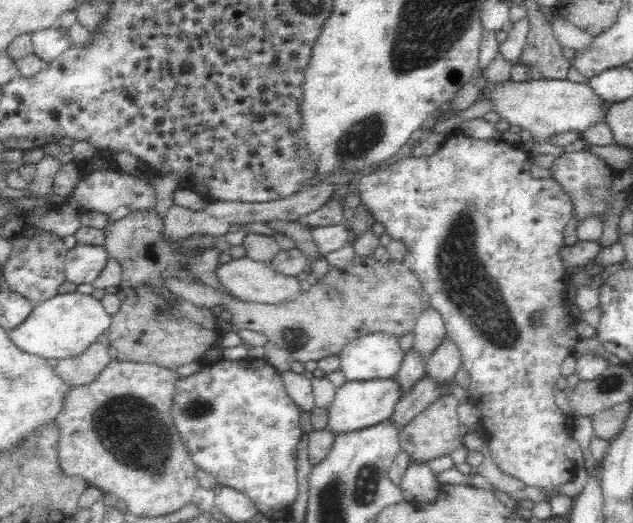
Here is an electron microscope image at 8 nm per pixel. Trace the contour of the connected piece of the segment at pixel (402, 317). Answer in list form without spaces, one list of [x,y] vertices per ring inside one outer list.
[[[355,254],[354,258],[342,269],[330,266],[330,272],[318,279],[317,283],[310,284],[307,293],[300,292],[290,301],[284,301],[280,304],[243,301],[236,297],[230,297],[228,293],[218,291],[218,289],[209,287],[204,283],[174,277],[165,280],[165,288],[171,290],[175,296],[180,296],[183,300],[204,309],[211,309],[218,304],[222,305],[232,314],[231,331],[236,332],[247,328],[254,330],[254,332],[260,332],[266,336],[270,343],[288,351],[295,361],[303,364],[308,361],[318,361],[325,357],[338,356],[346,344],[359,336],[373,332],[384,332],[399,340],[403,335],[412,332],[418,315],[426,308],[431,307],[429,296],[424,292],[422,285],[411,270],[408,270],[402,262],[395,260],[378,262],[372,254],[370,256]]]

